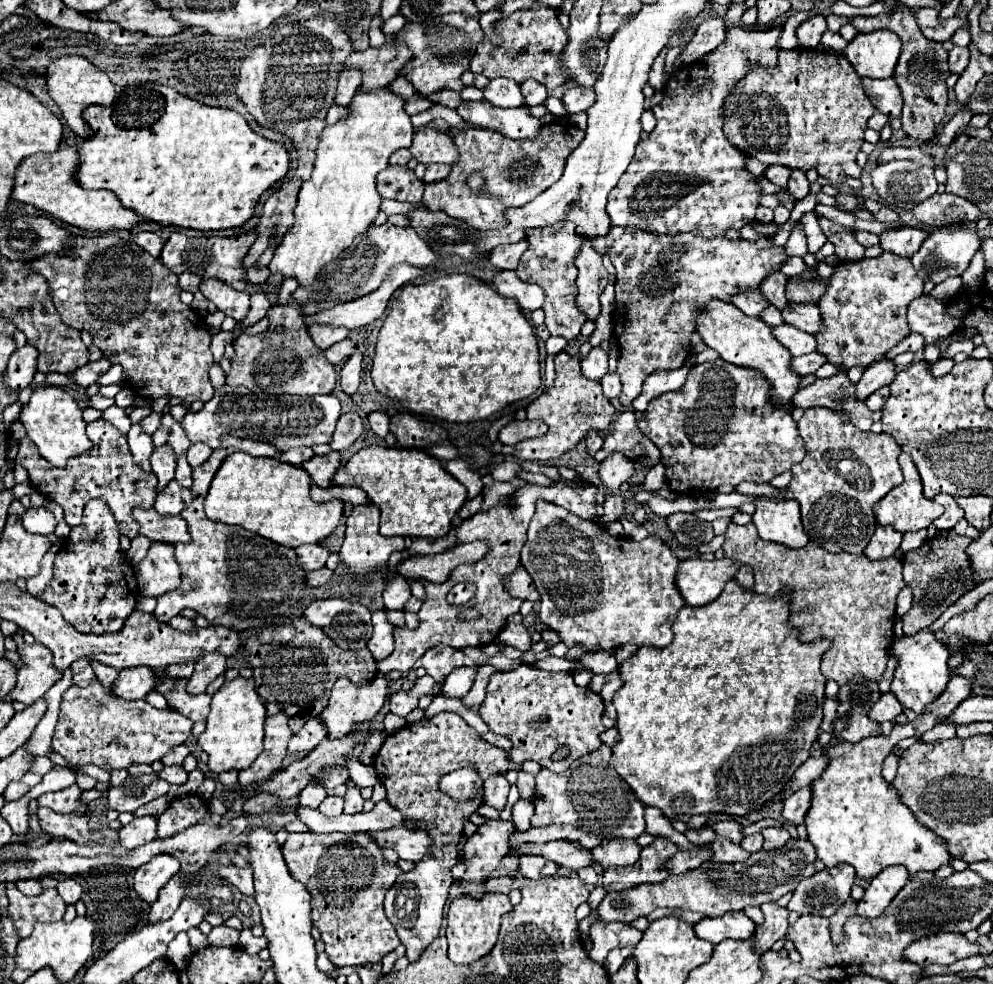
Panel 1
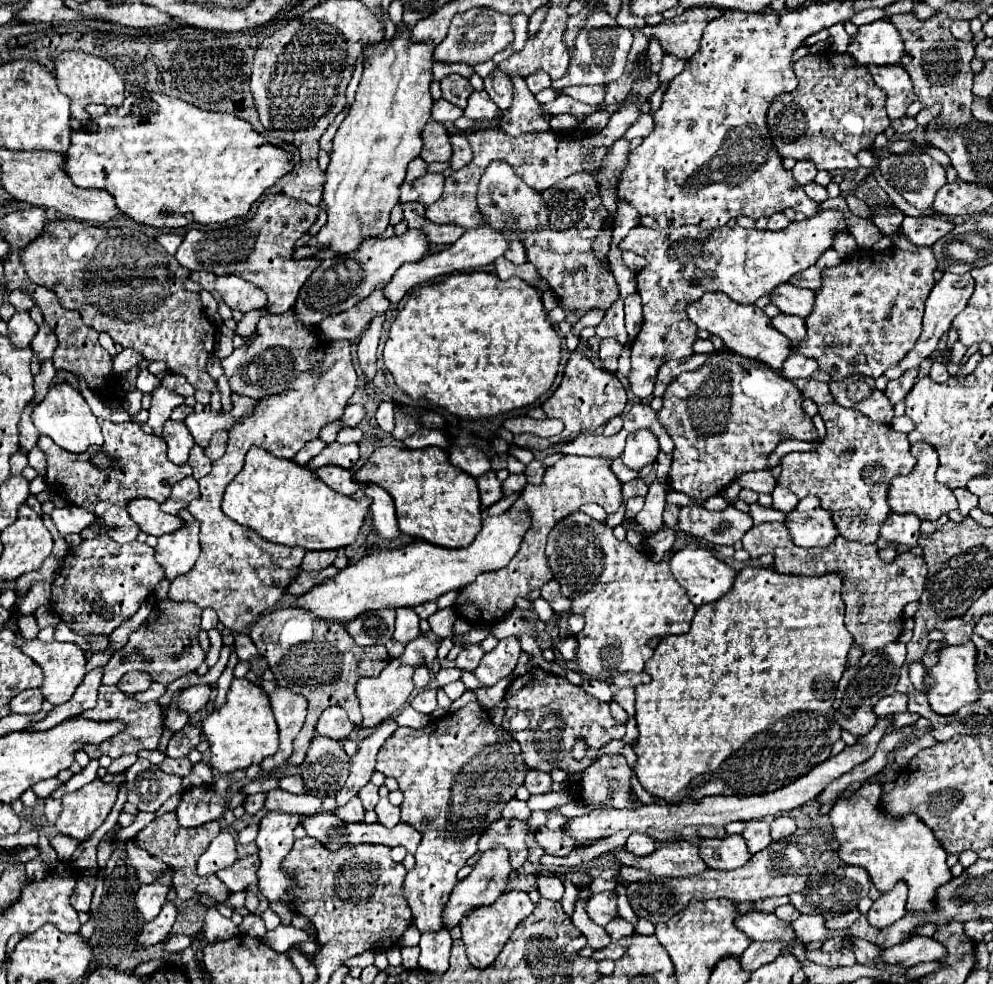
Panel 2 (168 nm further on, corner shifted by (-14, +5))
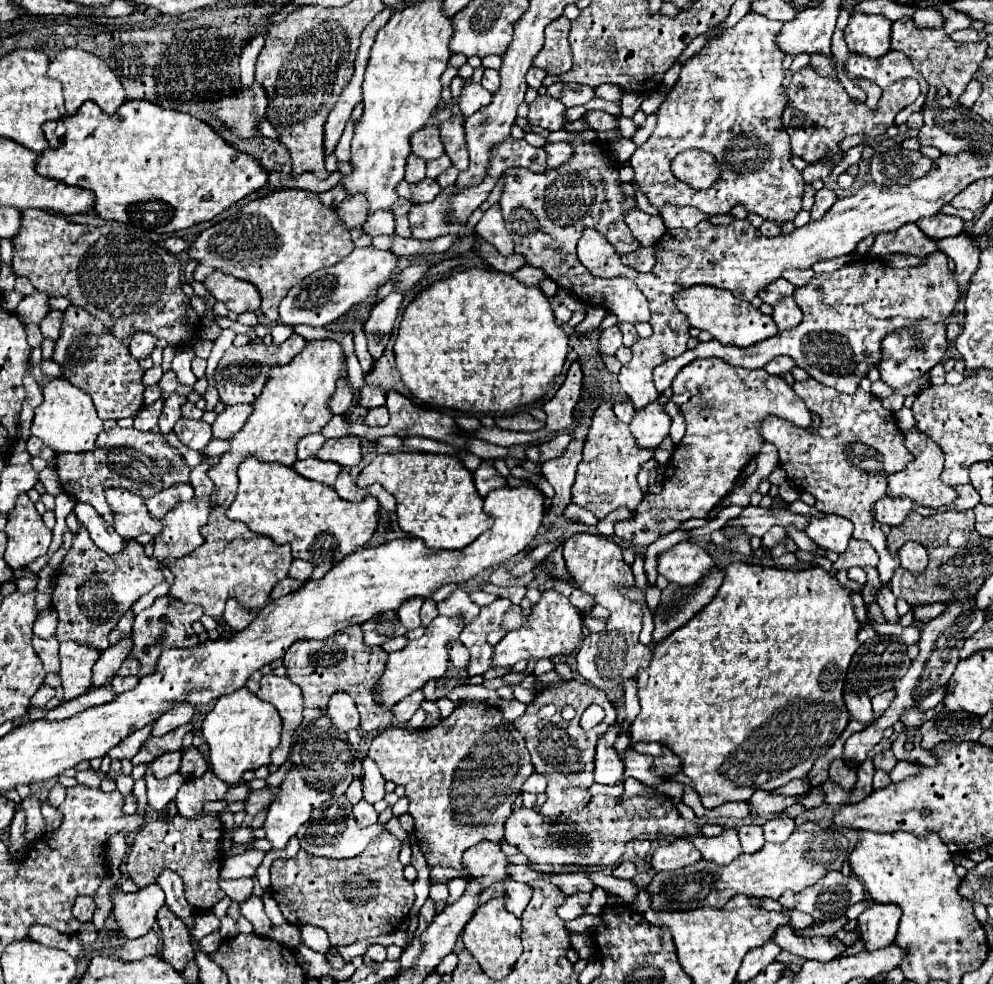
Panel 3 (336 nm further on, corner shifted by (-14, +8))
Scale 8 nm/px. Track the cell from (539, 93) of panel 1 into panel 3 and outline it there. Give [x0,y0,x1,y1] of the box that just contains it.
[526,67,548,89]

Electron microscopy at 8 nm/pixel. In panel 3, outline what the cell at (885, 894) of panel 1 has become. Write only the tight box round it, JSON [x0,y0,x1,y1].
[858,903,902,951]

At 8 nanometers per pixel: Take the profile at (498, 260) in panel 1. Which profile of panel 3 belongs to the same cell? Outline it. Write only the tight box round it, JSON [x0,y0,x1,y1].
[476,205,514,255]

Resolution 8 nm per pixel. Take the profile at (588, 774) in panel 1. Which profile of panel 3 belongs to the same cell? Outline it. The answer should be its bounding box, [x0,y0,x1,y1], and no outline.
[596,725,624,785]

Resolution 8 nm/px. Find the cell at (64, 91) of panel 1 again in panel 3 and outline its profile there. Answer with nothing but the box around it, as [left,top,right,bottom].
[46,49,126,115]

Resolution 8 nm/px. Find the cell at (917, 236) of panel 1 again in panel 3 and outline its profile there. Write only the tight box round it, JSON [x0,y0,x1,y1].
[916,213,964,239]

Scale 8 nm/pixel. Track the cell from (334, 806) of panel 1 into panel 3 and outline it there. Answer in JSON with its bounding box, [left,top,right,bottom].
[352,799,378,827]

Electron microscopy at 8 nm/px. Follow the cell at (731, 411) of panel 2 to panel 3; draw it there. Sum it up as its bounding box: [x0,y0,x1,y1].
[614,357,812,547]

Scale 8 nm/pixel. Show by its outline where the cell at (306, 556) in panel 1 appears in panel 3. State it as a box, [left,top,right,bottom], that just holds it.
[288,559,314,581]

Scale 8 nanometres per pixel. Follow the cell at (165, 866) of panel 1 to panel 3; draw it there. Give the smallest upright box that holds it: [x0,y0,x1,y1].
[112,885,164,939]

